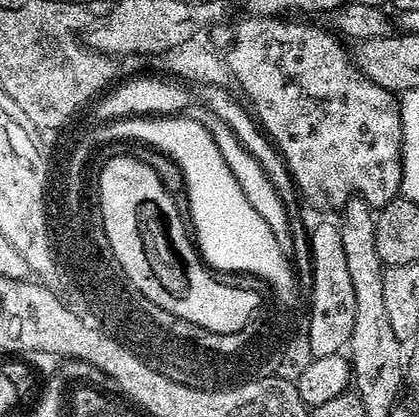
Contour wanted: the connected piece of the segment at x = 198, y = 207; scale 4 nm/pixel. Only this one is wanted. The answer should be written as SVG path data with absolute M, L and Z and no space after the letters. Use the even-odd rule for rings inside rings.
M130 116L118 119L109 130L112 134L123 133L130 143L159 150L179 165L185 176L191 205L193 238L208 267L216 271L240 270L243 274L260 274L276 294L293 294L297 275L292 263L277 246L269 225L246 200L205 127L184 116Z

